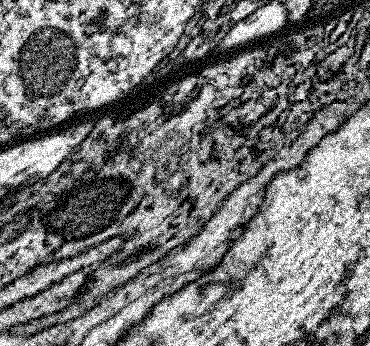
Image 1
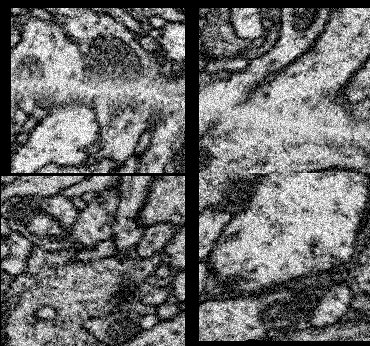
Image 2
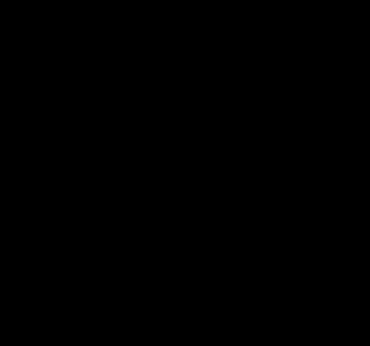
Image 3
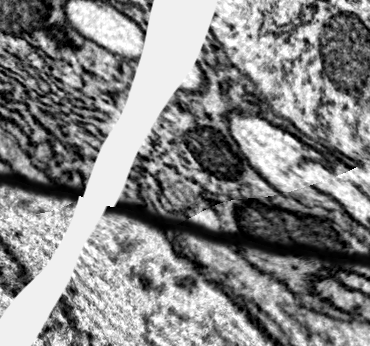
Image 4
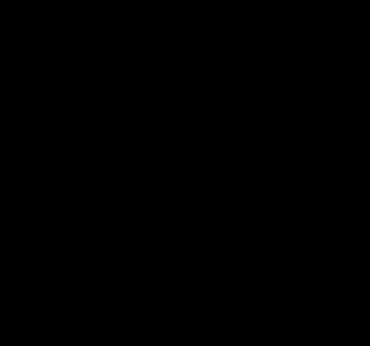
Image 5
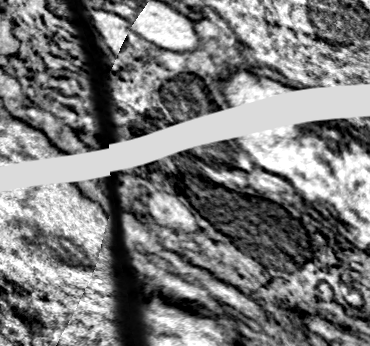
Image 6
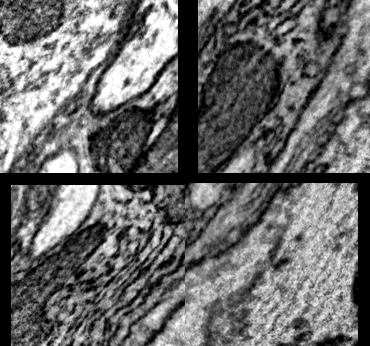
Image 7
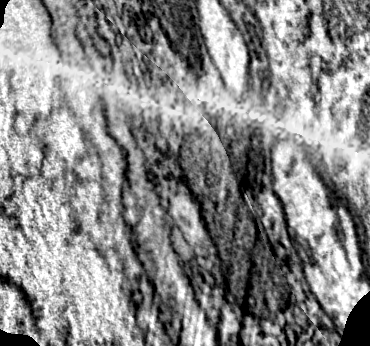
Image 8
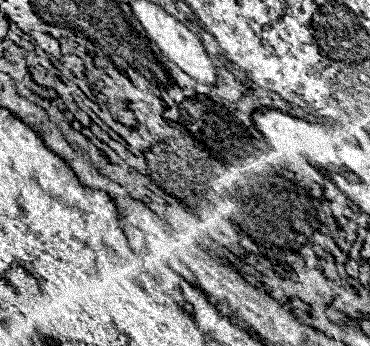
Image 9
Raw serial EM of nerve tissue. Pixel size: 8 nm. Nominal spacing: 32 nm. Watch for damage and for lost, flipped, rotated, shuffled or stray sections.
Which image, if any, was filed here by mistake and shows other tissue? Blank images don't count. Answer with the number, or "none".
2

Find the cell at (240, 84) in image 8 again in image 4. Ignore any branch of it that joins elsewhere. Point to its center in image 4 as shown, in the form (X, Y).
(96, 20)

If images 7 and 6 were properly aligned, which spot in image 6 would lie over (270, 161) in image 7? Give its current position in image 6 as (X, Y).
(183, 249)

